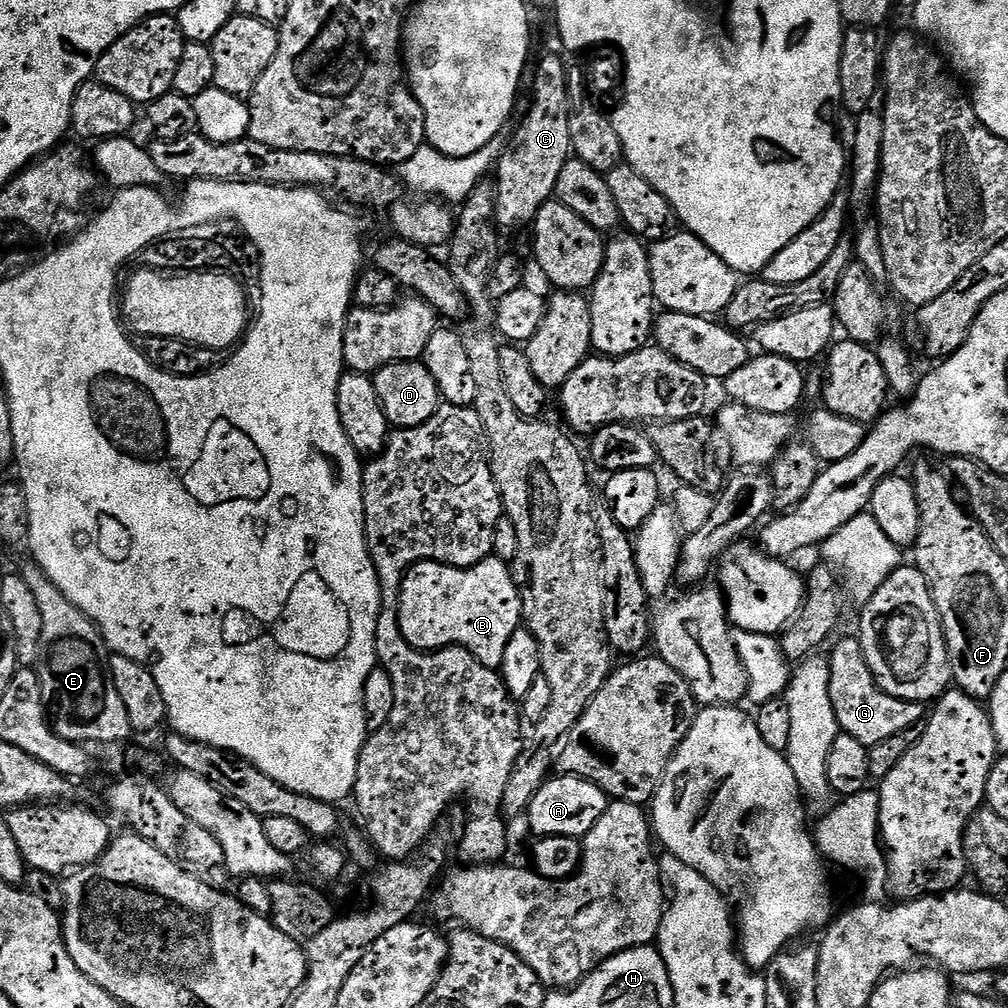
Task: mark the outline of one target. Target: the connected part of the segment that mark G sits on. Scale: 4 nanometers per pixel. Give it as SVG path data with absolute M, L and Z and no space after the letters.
M855 635L834 644L831 645L832 656L827 657L830 672L828 689L841 732L850 734L850 738L858 738L858 742L869 748L874 746L874 742L883 742L901 730L906 730L906 726L914 726L914 722L925 719L926 708L923 703L915 700L899 700L880 689L880 683L874 678L862 654L859 639Z

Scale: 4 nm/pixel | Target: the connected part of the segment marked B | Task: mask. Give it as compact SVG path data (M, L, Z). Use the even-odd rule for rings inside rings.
M495 554L489 555L489 560L478 560L467 566L438 560L420 560L413 564L404 573L400 583L400 595L396 597L396 617L402 638L411 648L420 652L434 652L449 646L464 648L474 654L482 666L498 670L502 666L502 654L506 654L506 642L510 642L522 624L520 591L516 589L511 567L505 561L498 559Z

